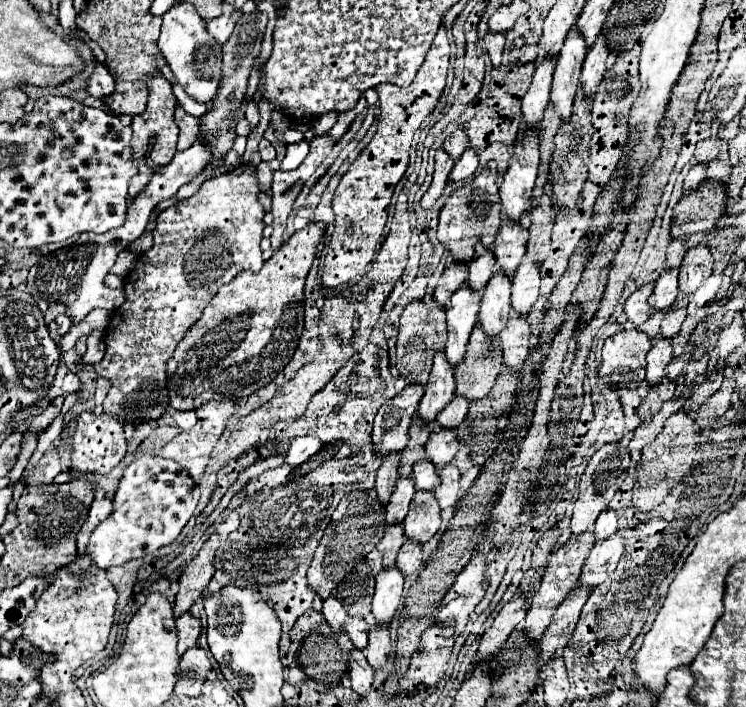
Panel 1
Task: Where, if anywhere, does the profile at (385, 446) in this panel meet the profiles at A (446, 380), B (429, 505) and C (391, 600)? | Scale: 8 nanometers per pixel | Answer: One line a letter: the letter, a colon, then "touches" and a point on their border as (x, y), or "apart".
A: touches (420, 399)
B: apart
C: apart

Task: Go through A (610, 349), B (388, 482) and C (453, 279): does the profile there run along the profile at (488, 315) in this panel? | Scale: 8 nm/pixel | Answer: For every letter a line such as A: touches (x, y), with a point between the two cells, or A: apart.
A: apart
B: apart
C: apart

